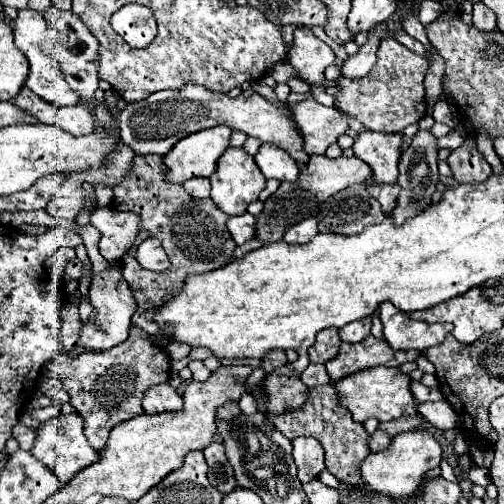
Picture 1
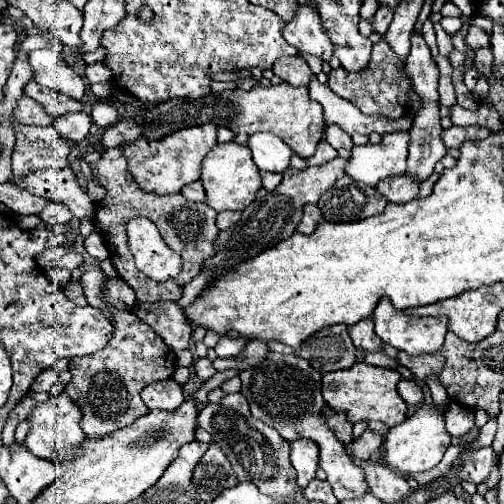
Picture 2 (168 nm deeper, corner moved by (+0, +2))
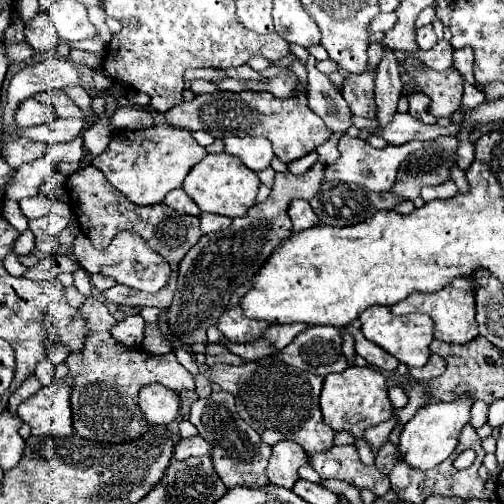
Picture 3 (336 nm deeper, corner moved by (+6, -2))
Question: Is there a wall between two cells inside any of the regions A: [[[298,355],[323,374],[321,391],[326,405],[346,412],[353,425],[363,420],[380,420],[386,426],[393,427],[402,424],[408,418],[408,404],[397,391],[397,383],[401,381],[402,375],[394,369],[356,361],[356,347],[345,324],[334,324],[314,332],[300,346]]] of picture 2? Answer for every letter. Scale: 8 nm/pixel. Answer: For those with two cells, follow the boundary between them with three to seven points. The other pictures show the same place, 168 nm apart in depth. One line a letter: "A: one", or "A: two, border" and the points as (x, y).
A: two, border (355, 360), (349, 367), (328, 371), (323, 374)

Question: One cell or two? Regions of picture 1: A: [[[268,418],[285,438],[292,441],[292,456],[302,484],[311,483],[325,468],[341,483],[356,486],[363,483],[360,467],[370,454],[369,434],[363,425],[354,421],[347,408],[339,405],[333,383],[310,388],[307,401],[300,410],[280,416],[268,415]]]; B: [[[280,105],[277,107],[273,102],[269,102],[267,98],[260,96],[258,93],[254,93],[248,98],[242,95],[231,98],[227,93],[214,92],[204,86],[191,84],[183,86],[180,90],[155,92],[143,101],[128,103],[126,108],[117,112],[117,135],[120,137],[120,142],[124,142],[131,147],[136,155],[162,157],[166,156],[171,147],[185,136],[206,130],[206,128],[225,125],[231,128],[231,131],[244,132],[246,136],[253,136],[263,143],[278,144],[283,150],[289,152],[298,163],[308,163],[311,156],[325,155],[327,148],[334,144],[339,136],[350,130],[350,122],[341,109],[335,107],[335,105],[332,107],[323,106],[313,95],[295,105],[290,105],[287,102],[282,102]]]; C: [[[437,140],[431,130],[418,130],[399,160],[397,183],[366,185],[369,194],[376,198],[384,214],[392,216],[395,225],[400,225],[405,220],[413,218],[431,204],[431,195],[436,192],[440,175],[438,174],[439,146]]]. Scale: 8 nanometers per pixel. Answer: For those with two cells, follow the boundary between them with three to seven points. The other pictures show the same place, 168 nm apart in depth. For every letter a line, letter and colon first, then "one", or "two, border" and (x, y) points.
A: two, border (292, 441), (297, 436), (314, 437), (322, 447), (323, 461), (326, 467)
B: two, border (290, 105), (291, 116), (302, 135), (303, 148), (309, 157)
C: two, border (398, 183), (400, 191), (396, 198), (396, 205), (390, 214)

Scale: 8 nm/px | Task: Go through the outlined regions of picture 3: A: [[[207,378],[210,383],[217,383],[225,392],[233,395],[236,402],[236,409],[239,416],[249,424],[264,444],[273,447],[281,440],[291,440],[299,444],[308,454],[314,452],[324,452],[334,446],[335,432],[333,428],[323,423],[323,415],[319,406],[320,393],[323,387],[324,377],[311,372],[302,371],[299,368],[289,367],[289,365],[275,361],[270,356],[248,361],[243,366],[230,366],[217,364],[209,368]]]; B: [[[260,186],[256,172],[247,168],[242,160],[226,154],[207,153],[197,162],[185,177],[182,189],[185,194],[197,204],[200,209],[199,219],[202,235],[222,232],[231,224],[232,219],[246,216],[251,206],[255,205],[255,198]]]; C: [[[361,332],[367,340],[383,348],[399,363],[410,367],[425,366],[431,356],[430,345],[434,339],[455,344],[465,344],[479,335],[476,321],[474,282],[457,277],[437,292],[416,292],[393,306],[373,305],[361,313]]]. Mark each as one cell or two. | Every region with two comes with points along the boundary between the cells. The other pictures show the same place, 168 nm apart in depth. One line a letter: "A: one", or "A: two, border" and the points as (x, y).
A: one
B: two, border (200, 212), (226, 215), (231, 219)
C: two, border (388, 309), (397, 314), (410, 312), (425, 313), (432, 321), (434, 338)

